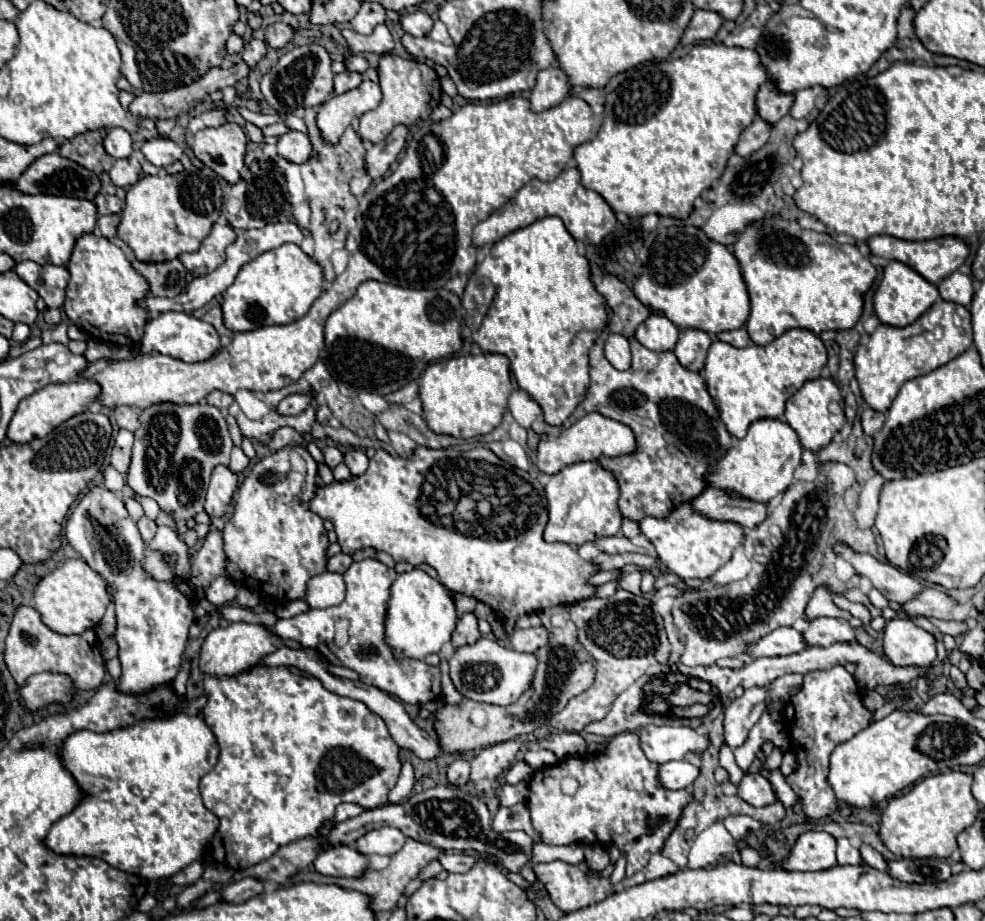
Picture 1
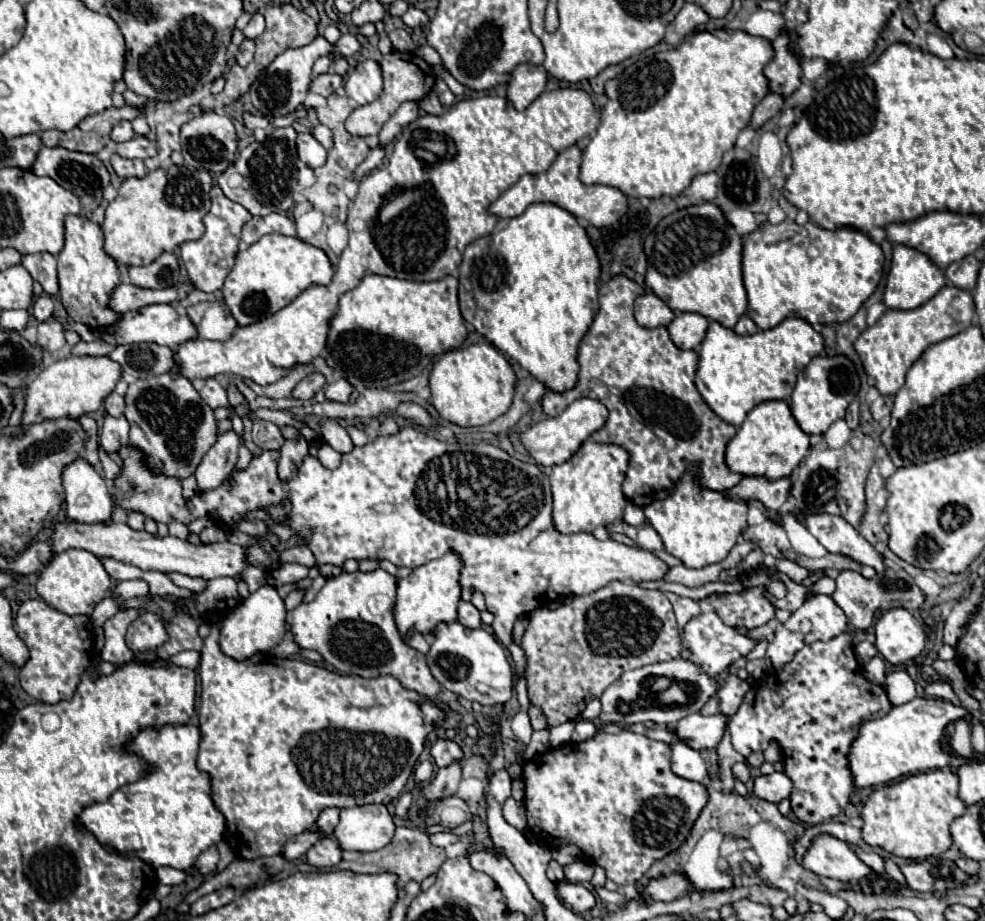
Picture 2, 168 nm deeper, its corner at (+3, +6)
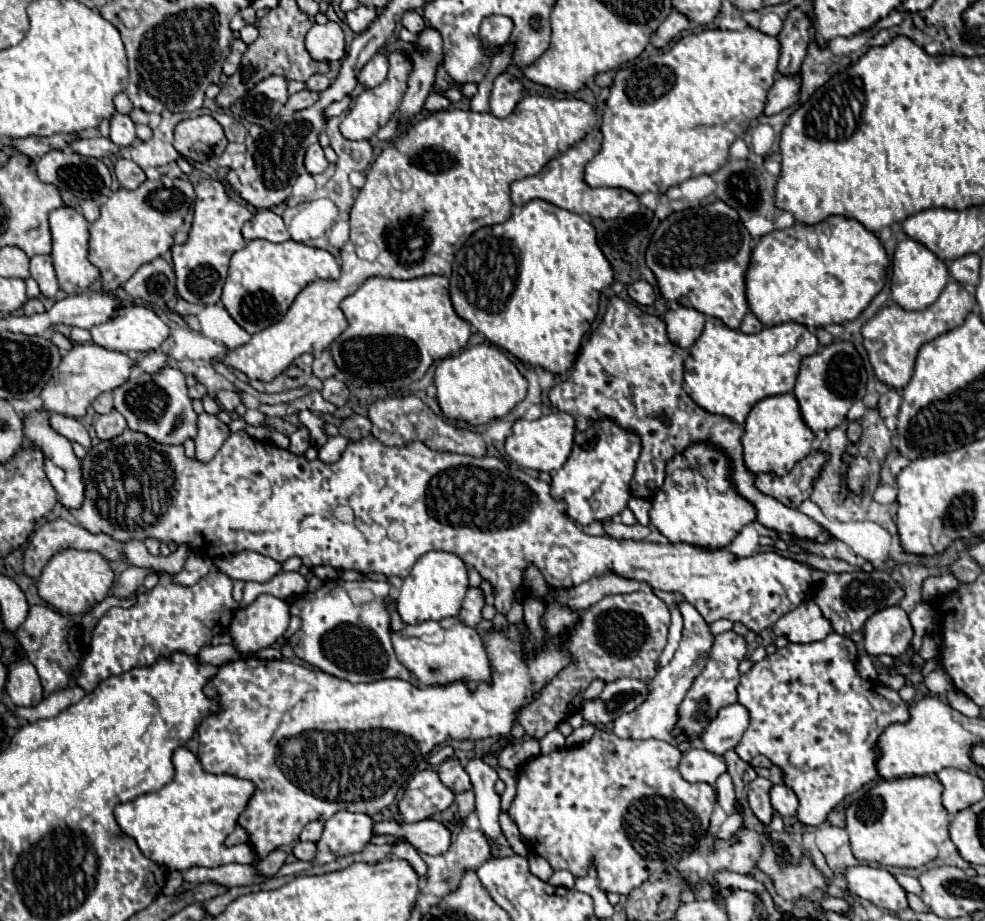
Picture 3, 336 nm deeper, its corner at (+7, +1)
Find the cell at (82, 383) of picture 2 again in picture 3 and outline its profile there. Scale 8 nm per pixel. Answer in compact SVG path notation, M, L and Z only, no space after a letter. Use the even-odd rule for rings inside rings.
M75 344L71 348L71 352L61 360L53 378L47 382L45 390L41 392L43 408L47 412L53 410L53 412L63 414L63 416L81 418L81 416L85 416L89 404L99 394L121 386L129 378L131 368L133 368L133 358L129 354L107 350L107 348L97 346L97 344Z

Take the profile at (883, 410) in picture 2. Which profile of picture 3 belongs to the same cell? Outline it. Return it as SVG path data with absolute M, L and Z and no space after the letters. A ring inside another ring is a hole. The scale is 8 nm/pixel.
M891 388L887 394L883 394L883 396L879 398L879 414L881 414L883 418L895 416L895 414L899 412L899 406L901 406L901 394L899 394L899 390L895 390L895 388Z

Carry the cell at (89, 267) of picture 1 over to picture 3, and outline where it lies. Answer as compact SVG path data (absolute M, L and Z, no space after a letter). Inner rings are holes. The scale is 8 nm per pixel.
M61 206L49 214L49 224L51 224L51 236L53 236L51 258L53 258L59 286L67 294L77 294L77 292L87 290L89 284L99 278L99 270L87 260L87 242L89 242L87 220L83 218L83 214L79 210L69 208L69 206Z

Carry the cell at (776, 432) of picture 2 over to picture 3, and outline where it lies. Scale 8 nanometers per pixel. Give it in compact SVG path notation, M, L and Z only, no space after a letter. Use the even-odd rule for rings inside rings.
M793 392L769 396L757 402L745 420L745 434L741 440L745 464L755 474L775 472L777 476L785 476L799 460L811 454L813 438L815 434L801 420L801 410Z

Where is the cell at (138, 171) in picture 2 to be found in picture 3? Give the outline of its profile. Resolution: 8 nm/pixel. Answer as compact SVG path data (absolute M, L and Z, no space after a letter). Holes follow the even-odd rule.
M121 158L115 164L115 176L117 176L121 188L127 188L127 190L135 190L139 184L143 184L147 180L145 172L135 162L125 160L125 158Z

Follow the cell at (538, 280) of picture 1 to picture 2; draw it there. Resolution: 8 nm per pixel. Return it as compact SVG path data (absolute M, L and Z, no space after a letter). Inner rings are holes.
M533 203L523 215L509 219L501 231L489 235L487 245L481 245L481 251L477 251L477 247L473 249L469 259L461 263L463 283L459 285L459 305L463 319L473 323L489 343L513 359L521 369L529 371L549 391L565 393L573 389L579 379L577 347L599 311L597 279L601 267L585 229L565 209L553 203ZM471 279L497 279L497 301L485 297L485 291L489 289L483 289L481 293L481 283Z

